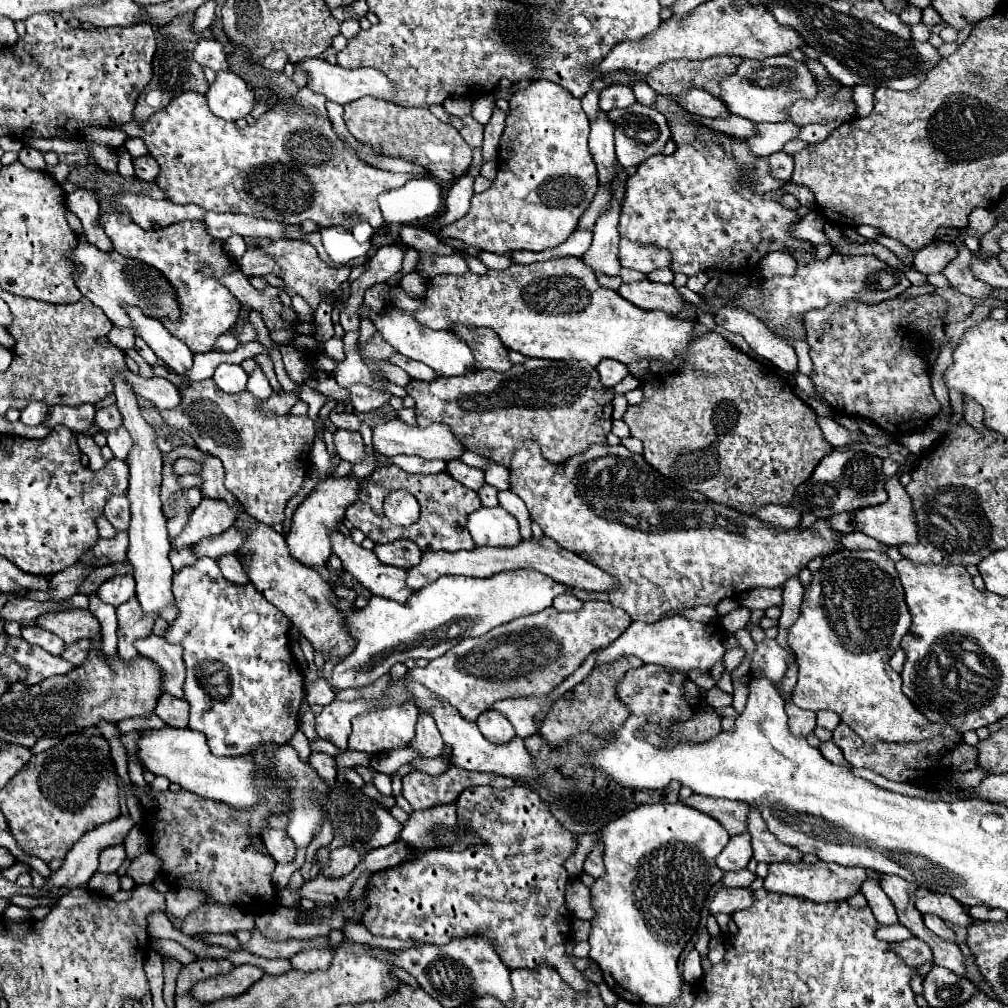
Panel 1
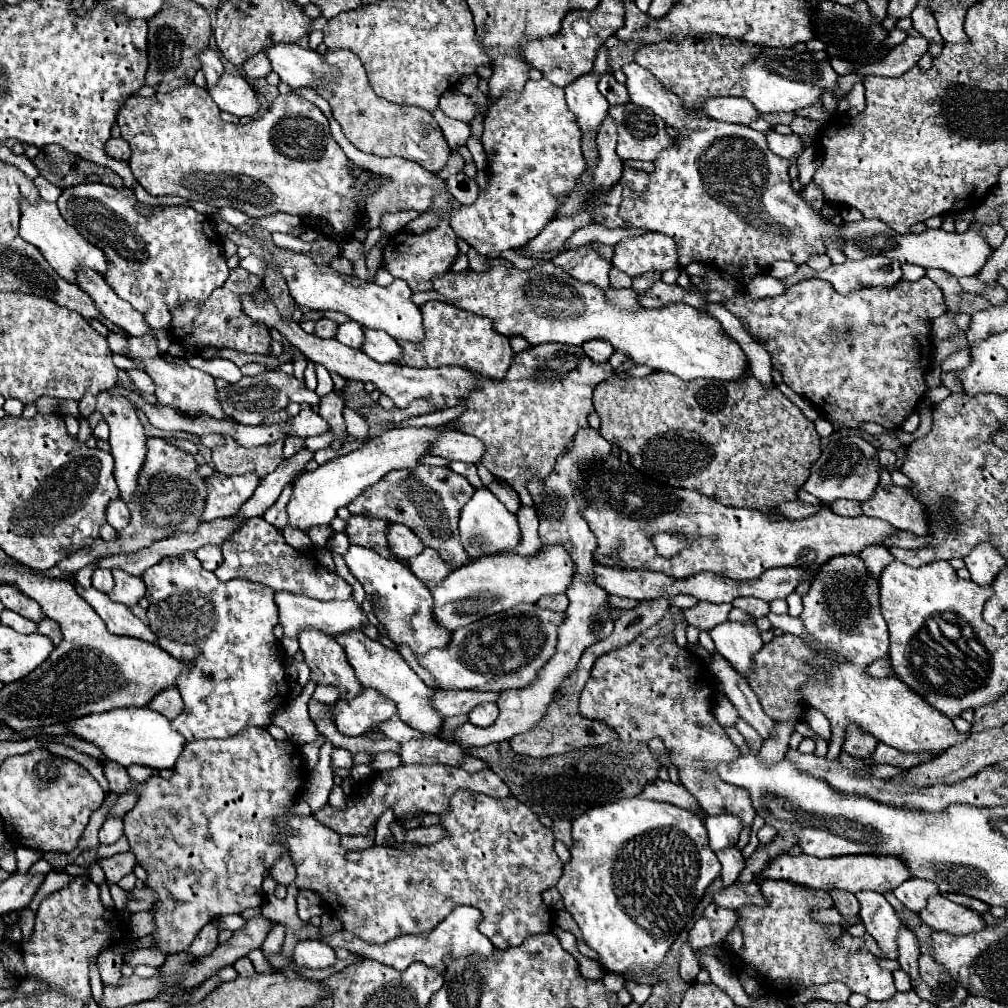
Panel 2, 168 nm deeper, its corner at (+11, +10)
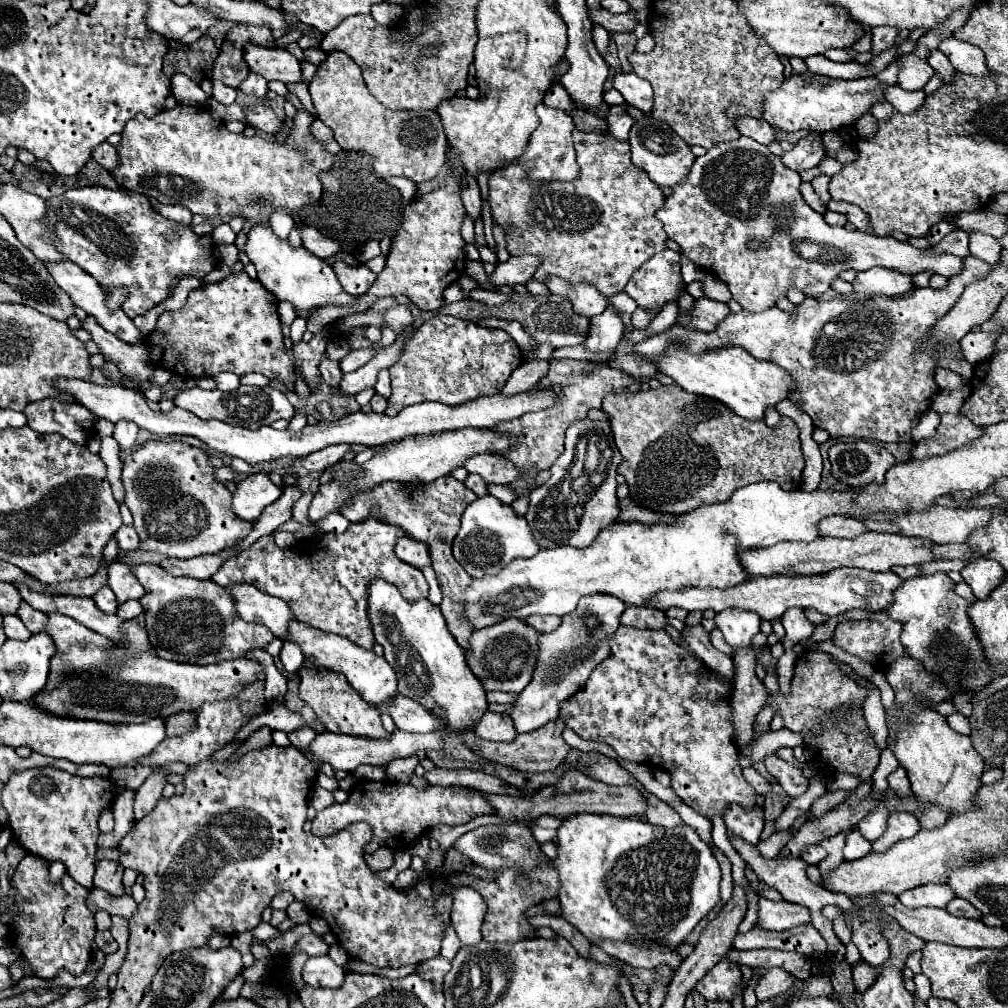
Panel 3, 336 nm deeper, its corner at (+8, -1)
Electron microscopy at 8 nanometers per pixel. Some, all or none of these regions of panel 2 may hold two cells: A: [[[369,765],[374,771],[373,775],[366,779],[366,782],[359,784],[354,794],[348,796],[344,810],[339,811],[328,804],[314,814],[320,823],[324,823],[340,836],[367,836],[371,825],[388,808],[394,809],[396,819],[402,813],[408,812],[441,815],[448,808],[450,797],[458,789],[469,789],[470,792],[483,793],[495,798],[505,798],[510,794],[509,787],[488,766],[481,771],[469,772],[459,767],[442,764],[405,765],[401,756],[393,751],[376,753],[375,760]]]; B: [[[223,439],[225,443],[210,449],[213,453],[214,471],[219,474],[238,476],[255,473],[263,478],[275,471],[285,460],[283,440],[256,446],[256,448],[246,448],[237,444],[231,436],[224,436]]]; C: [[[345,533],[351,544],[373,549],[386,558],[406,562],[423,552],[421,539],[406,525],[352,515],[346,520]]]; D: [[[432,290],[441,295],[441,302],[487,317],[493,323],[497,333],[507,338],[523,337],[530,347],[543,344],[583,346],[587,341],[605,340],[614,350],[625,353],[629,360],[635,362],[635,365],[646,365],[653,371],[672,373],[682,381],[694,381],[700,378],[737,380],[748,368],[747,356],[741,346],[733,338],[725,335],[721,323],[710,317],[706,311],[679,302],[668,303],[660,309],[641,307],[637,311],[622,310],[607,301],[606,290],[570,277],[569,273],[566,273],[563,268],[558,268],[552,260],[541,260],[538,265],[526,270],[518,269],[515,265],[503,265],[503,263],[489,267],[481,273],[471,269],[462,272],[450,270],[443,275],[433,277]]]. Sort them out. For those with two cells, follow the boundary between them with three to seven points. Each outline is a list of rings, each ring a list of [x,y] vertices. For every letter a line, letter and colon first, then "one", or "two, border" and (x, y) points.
A: two, border (402, 764), (394, 768), (374, 772)
B: one
C: two, border (390, 524), (386, 531), (386, 542), (388, 551), (394, 557)
D: one

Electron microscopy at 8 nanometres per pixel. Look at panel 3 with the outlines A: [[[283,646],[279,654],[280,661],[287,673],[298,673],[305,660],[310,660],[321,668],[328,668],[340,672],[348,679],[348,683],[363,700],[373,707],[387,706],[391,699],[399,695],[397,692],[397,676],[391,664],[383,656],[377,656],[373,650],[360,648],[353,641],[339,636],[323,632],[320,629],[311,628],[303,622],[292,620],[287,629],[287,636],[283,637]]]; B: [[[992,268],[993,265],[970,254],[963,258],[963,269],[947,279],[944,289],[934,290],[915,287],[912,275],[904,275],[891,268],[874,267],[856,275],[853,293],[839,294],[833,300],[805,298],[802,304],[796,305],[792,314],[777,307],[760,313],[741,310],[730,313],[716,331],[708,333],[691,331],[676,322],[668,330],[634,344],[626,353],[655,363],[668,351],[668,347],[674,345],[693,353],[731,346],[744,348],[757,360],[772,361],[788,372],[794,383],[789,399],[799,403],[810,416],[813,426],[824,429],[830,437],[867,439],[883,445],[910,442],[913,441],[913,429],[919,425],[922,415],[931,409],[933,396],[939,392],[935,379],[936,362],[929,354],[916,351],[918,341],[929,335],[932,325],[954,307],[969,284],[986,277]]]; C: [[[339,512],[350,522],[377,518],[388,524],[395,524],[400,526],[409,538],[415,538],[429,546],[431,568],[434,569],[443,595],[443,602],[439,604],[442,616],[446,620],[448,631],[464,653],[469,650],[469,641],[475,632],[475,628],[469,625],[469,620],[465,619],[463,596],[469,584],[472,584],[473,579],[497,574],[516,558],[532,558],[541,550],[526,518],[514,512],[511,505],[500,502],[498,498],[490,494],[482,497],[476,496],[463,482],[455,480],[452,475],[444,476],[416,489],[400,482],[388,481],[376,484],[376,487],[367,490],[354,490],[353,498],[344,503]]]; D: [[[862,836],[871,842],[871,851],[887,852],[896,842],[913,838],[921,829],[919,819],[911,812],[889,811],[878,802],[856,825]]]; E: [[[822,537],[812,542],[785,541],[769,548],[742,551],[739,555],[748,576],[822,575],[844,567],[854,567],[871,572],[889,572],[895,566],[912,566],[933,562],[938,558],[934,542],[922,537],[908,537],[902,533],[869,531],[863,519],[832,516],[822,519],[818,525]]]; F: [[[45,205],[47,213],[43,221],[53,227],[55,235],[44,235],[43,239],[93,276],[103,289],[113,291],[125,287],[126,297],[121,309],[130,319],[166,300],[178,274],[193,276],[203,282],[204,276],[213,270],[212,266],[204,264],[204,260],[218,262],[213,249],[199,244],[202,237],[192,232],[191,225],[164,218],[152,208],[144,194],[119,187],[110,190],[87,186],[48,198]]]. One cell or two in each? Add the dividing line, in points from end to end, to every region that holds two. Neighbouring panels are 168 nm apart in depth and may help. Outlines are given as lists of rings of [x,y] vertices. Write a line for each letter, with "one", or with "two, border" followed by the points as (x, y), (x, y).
A: two, border (283, 641), (285, 639), (291, 641), (300, 650), (305, 659)
B: two, border (915, 288), (901, 295), (893, 296), (853, 293)
C: two, border (479, 497), (461, 513), (460, 526), (451, 544), (453, 557), (473, 578)
D: two, border (890, 812), (883, 832), (871, 842)
E: two, border (869, 531), (851, 538), (822, 536)
F: one

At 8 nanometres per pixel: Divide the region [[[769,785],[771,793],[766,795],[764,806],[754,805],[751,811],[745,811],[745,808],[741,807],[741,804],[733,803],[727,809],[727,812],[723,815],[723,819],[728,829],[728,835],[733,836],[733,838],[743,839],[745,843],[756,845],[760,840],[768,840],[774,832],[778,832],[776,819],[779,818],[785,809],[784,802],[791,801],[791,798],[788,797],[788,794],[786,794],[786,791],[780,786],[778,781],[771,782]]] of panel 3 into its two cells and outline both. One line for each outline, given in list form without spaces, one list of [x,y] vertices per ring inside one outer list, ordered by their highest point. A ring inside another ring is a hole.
[[[778,781],[769,783],[771,793],[766,795],[766,802],[763,806],[763,817],[765,819],[764,828],[760,834],[760,840],[765,841],[778,832],[776,827],[776,819],[779,818],[782,811],[785,809],[784,802],[791,801],[786,791],[780,786]]]
[[[733,803],[723,815],[723,819],[728,829],[728,835],[733,836],[733,838],[743,839],[745,840],[745,843],[755,845],[760,841],[760,834],[762,833],[765,824],[763,806],[754,805],[751,811],[745,811],[745,808],[741,807],[741,804]]]

